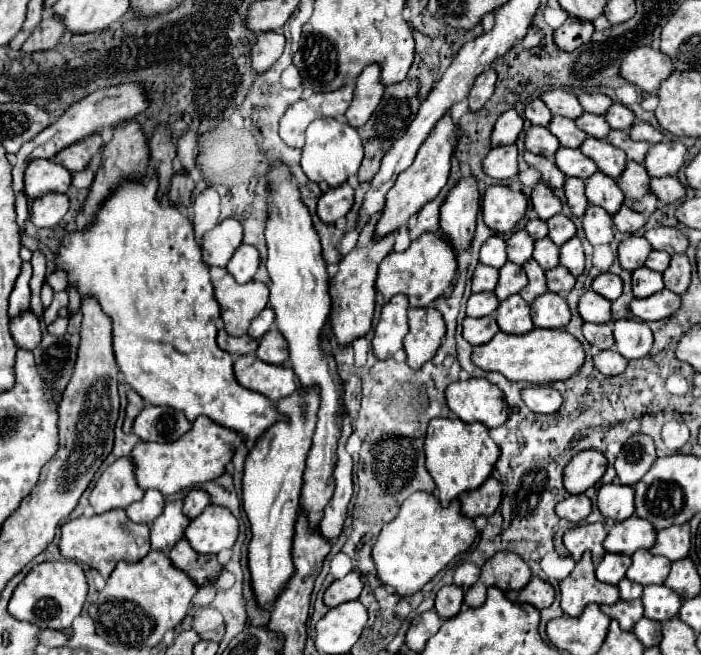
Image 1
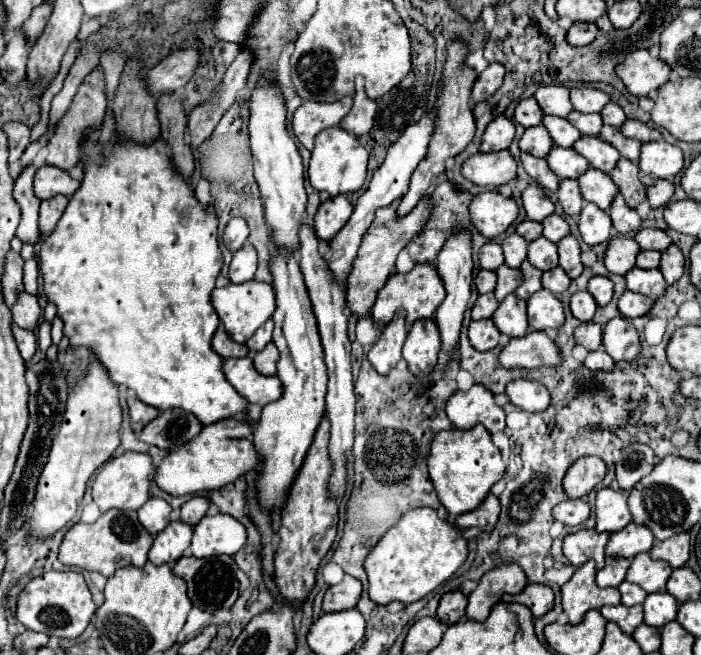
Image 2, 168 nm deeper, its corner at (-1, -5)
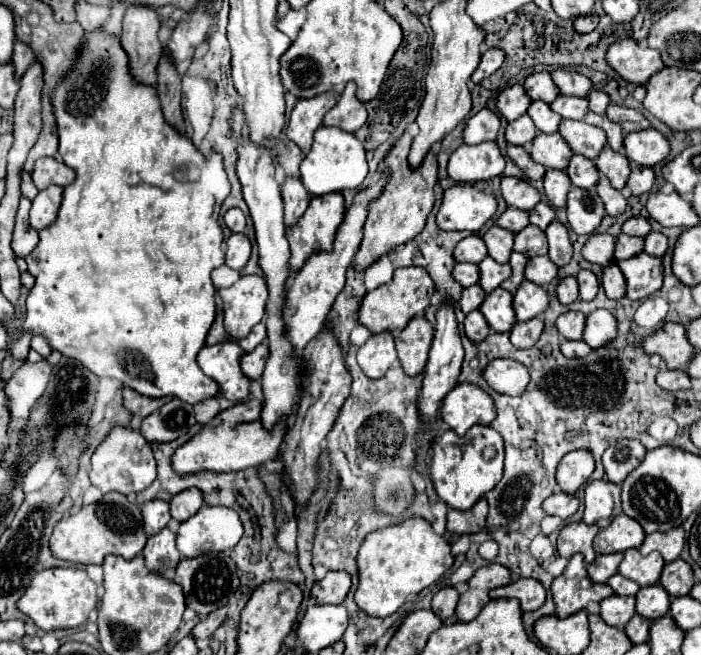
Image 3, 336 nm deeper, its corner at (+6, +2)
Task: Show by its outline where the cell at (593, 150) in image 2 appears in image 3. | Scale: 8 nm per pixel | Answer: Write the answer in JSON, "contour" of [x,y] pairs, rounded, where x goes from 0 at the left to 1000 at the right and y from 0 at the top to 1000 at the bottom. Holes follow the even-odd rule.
{"contour":[[[802,182],[796,200],[807,212],[807,218],[813,221],[816,234],[833,237],[839,243],[850,243],[850,237],[864,221],[864,206],[859,203],[859,197],[839,191],[833,185]]]}

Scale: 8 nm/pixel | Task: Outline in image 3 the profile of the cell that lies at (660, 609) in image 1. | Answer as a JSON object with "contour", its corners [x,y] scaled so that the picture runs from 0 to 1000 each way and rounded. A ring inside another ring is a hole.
{"contour":[[[942,893],[913,896],[907,908],[907,936],[922,945],[939,945],[953,936],[956,908]]]}

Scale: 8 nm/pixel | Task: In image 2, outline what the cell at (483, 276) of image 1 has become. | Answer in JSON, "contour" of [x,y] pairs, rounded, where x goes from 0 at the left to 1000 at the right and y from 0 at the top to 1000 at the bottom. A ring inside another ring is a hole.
{"contour":[[[683,412],[680,424],[678,424],[678,437],[680,437],[680,446],[683,446],[683,449],[703,446],[703,443],[706,443],[706,434],[709,434],[709,418],[706,418],[706,415]]]}

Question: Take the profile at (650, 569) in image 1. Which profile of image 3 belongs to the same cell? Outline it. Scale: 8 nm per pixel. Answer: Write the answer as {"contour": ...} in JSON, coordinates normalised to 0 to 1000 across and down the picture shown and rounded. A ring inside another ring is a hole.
{"contour":[[[896,838],[890,844],[882,875],[907,887],[913,896],[919,896],[919,893],[939,890],[944,866],[947,866],[947,853],[942,844],[927,844],[919,850],[910,844],[910,838]]]}

